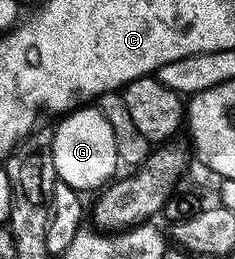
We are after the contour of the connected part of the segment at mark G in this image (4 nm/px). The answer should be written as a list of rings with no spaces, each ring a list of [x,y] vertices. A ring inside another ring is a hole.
[[[87,106],[73,111],[59,122],[61,122],[60,126],[58,128],[55,127],[53,133],[52,147],[54,148],[55,171],[58,172],[60,181],[81,194],[94,191],[94,193],[97,193],[105,189],[117,177],[115,174],[122,164],[118,156],[118,144],[114,137],[114,128],[111,127],[110,122],[94,106]]]

